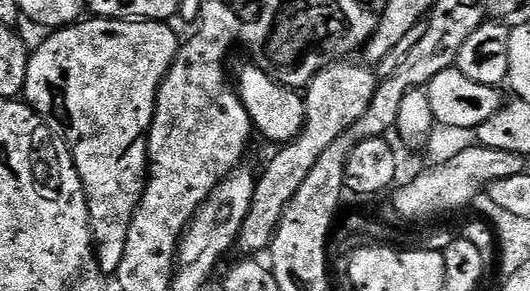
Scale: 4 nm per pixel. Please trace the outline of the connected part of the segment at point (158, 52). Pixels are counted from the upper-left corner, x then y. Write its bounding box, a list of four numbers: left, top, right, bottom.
[23,17,179,275]

